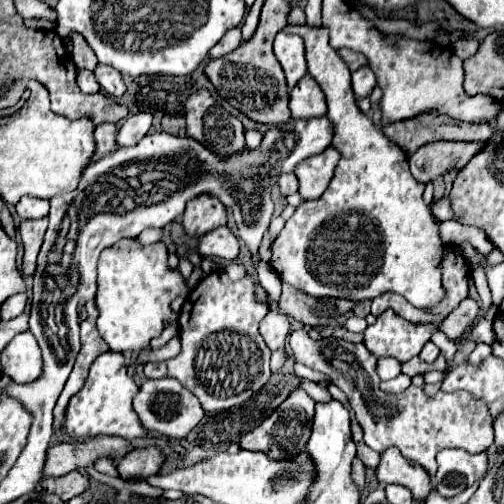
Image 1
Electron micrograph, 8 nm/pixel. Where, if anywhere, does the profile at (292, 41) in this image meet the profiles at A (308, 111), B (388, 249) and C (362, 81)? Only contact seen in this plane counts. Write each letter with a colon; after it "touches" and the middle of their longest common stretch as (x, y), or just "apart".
A: touches (297, 82)
B: touches (303, 46)
C: apart

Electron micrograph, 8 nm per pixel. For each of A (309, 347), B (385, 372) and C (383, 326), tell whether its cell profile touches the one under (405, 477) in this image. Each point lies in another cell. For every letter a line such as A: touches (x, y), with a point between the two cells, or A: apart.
A: touches (408, 458)
B: apart
C: apart

